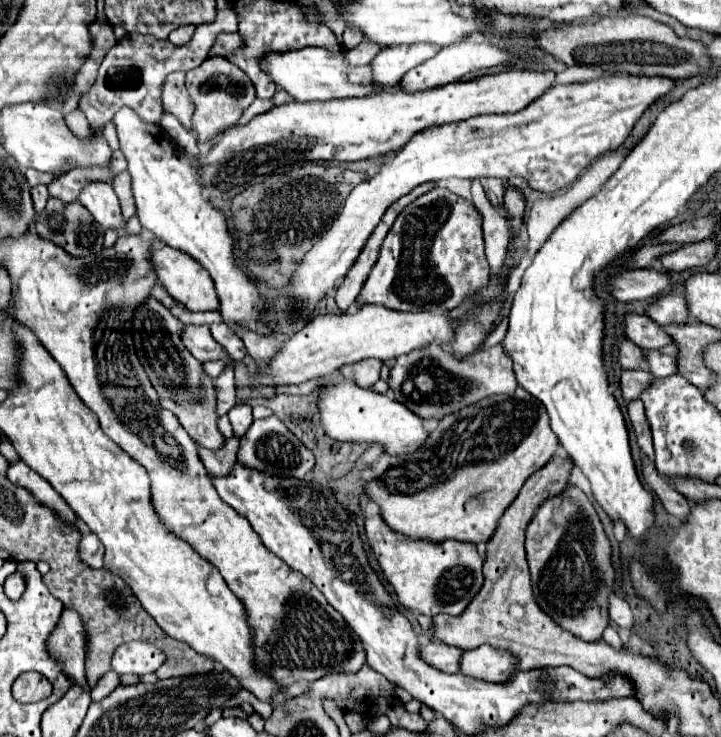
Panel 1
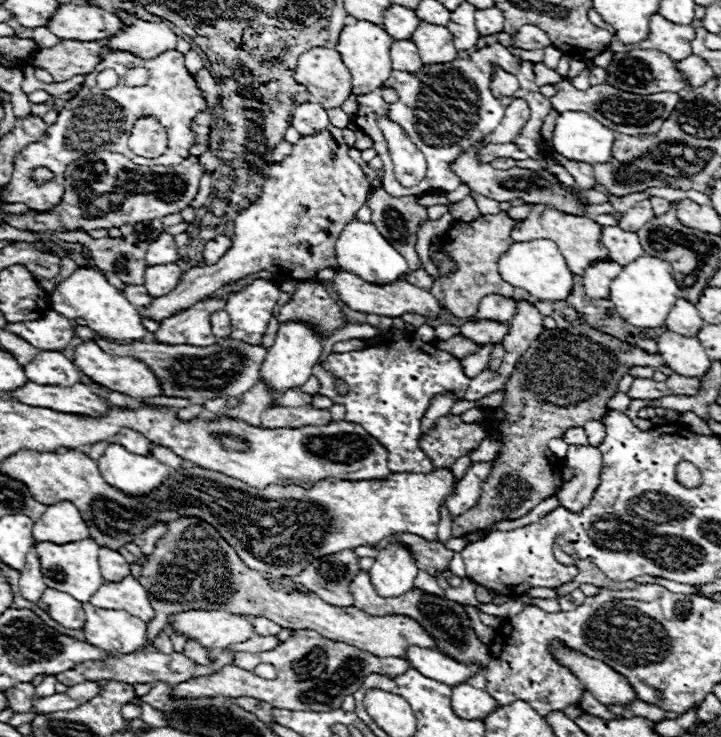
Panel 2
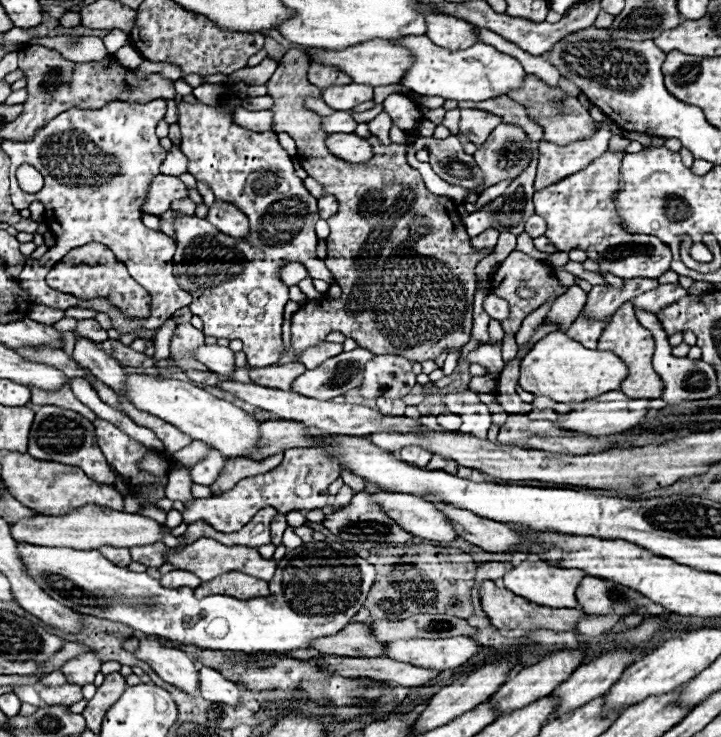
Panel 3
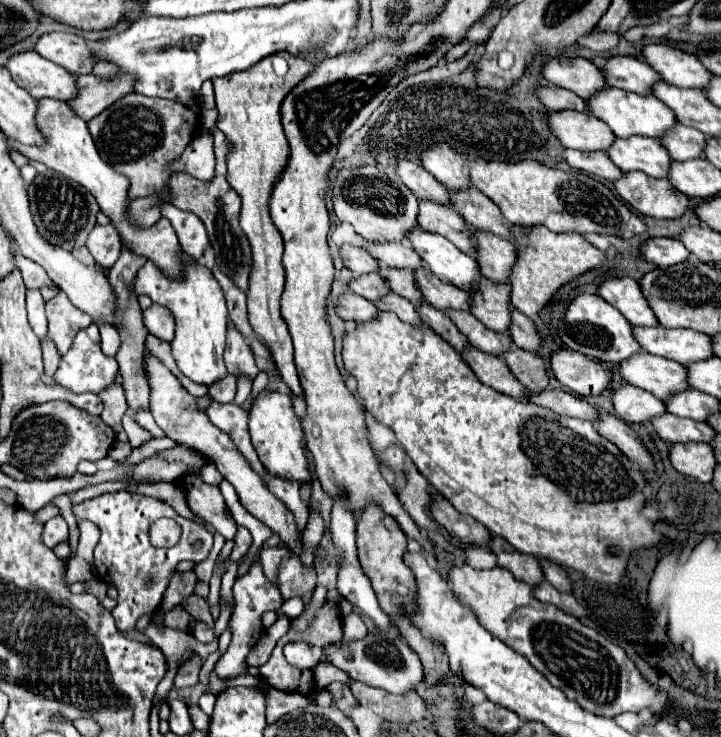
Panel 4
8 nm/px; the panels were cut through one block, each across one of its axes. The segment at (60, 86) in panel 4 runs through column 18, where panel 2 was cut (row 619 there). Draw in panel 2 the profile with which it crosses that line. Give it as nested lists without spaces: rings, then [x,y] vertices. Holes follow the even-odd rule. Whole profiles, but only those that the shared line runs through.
[[[46,588],[46,592],[40,598],[40,608],[58,624],[70,630],[82,630],[84,628],[84,608],[82,604],[58,590]]]

